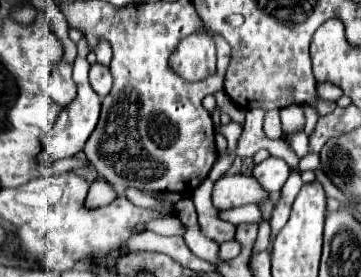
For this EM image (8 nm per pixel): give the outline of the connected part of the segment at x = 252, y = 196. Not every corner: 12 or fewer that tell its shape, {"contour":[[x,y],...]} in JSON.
{"contour":[[223,176],[213,206],[227,210],[263,202],[269,194],[251,176]]}

